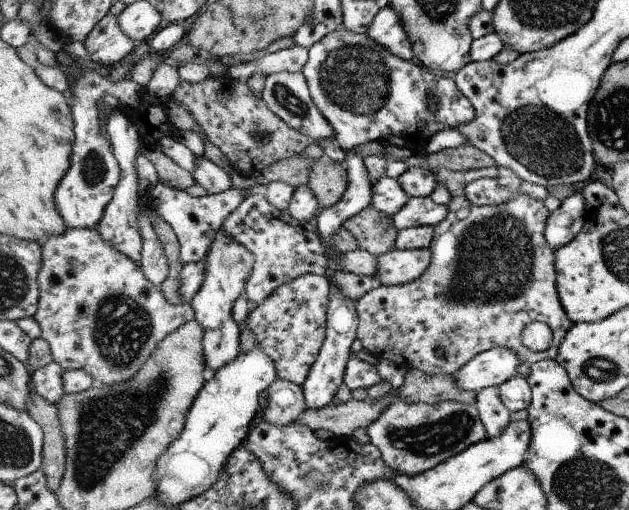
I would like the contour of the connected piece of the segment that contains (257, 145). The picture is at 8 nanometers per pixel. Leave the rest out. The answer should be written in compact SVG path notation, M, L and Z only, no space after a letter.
M226 75L207 78L197 84L181 80L172 97L175 102L185 106L209 142L220 148L229 160L243 160L243 156L253 154L251 166L257 172L271 166L273 162L301 155L301 152L305 152L305 146L311 142L307 135L293 130L287 122L283 122L262 97L257 98L251 92L248 82L239 82Z

